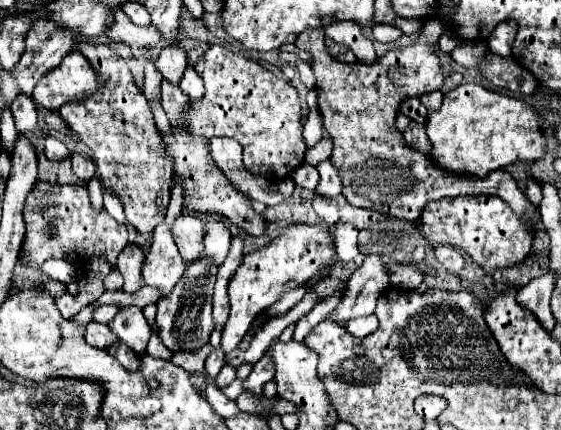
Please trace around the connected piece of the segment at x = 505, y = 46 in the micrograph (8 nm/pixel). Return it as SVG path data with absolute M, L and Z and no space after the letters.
M504 21L494 29L494 33L486 41L486 45L490 47L492 53L508 57L508 55L512 55L512 41L514 41L516 31L518 31L518 23L516 21Z

